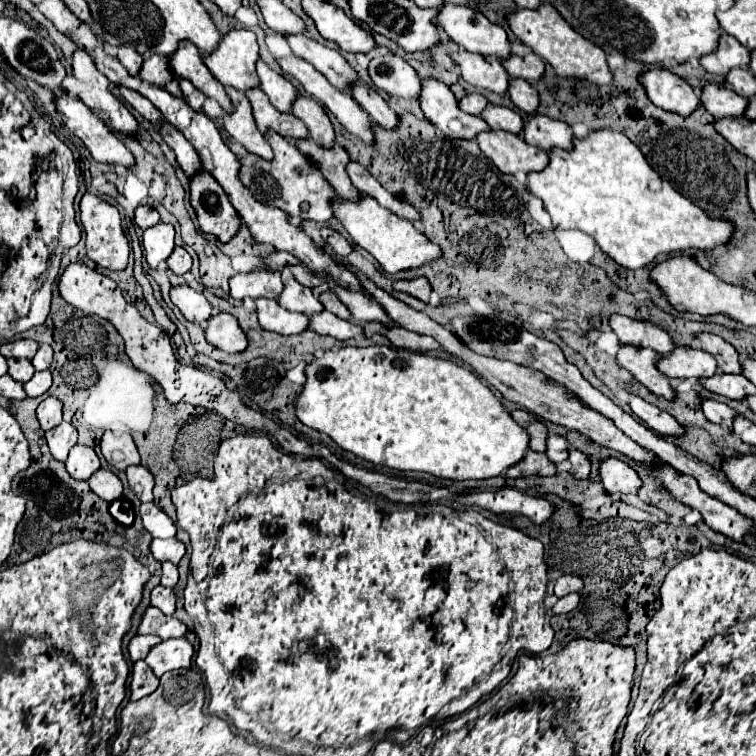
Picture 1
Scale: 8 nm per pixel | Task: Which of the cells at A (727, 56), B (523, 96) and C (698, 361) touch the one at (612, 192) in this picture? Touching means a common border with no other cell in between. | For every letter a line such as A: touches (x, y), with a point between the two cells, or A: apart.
A: apart
B: apart
C: apart

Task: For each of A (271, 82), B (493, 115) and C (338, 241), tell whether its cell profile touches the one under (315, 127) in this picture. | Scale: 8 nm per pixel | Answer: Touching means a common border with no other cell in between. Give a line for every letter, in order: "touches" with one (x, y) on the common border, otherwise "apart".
A: touches (294, 104)
B: apart
C: apart

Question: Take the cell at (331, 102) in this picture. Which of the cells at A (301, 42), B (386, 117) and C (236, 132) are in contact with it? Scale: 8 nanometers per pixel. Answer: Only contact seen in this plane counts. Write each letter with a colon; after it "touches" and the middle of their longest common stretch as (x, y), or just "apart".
A: touches (320, 72)
B: touches (360, 106)
C: apart

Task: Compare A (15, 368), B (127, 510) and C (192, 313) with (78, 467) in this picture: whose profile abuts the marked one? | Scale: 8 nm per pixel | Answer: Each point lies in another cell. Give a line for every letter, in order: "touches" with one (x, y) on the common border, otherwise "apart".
A: apart
B: apart
C: apart

